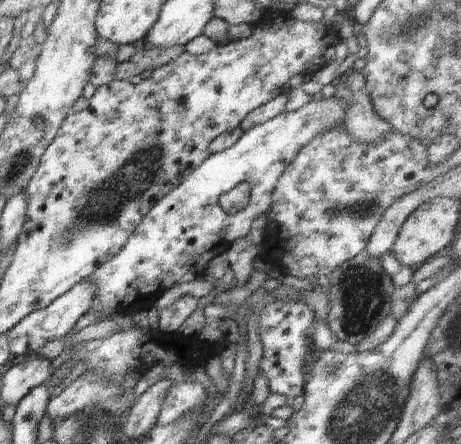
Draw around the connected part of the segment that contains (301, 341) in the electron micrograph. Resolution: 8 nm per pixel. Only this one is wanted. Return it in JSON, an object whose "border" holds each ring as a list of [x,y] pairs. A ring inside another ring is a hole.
{"border":[[[274,300],[263,312],[260,319],[260,339],[263,347],[263,358],[259,366],[262,373],[268,379],[268,387],[274,393],[280,393],[284,397],[298,397],[303,395],[305,384],[302,376],[304,357],[313,350],[310,337],[306,337],[305,331],[312,327],[314,311],[305,303],[291,304],[280,300]]]}

